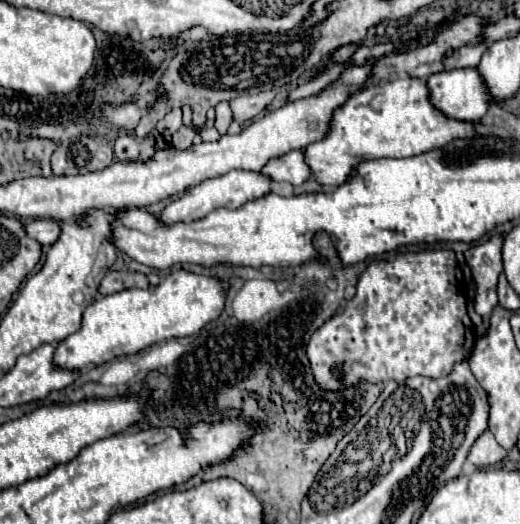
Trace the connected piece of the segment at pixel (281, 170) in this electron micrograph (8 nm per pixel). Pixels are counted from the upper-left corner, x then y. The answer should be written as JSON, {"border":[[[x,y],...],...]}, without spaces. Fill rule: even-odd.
{"border":[[[290,151],[282,157],[270,159],[260,173],[272,181],[288,181],[292,185],[302,185],[306,179],[310,179],[310,167],[304,163],[302,151]]]}

